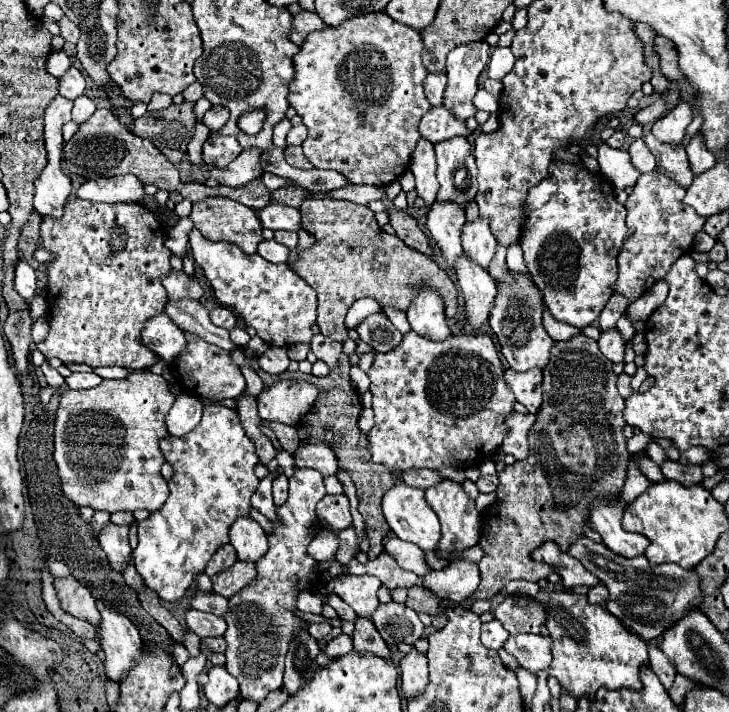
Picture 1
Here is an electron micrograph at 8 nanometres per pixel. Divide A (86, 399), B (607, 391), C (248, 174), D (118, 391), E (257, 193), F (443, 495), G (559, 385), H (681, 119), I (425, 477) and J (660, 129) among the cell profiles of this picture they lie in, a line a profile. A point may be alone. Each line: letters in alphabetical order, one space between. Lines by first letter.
A D
B G
C
E
F
H J
I

